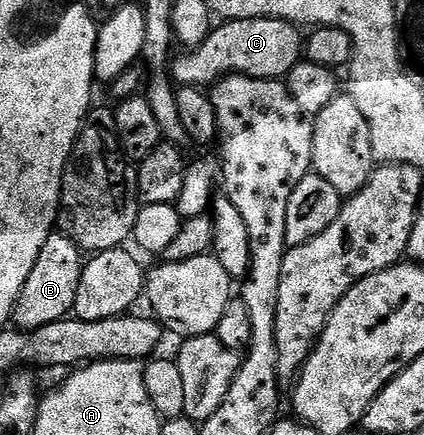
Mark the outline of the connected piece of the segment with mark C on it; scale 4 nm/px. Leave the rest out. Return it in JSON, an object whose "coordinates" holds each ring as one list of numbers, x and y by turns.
{"coordinates":[[240,16,238,18,227,18,222,21,220,26,212,27,209,38,205,38,205,42,201,42,201,46,184,51,184,56,176,55,172,59,169,65,169,75,176,85,184,88,194,88,196,86,211,86,214,85,216,80,223,79,224,76,236,75,236,76,252,76,253,78,261,78,262,80,283,80,286,78,295,66,301,61,301,57,305,52,305,40,301,35,299,37,300,29,296,25,292,24,290,20,278,20,277,18,269,18,268,16]]}

